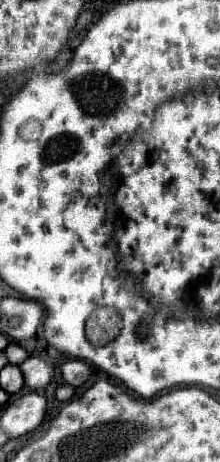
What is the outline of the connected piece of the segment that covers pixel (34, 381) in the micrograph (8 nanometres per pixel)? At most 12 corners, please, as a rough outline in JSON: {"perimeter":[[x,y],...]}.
{"perimeter":[[42,358],[20,364],[24,384],[44,390],[52,380],[52,368]]}

